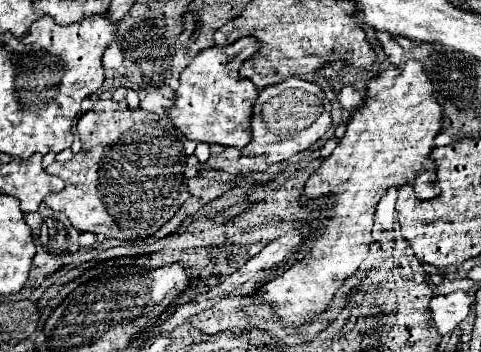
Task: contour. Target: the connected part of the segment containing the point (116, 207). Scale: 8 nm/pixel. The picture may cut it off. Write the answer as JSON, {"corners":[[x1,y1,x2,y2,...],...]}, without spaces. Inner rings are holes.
{"corners":[[109,101,111,107,107,107,107,111,89,111,79,119,77,131,83,137,83,149,73,155,71,161,53,163,45,169,47,173,65,181,65,189,61,193,47,195,45,203,55,211,65,213,71,225,81,233,89,231,119,241,141,241,155,235,189,197,183,175,187,155,183,151,183,141,169,119,147,113,143,109,131,111,125,101]]}

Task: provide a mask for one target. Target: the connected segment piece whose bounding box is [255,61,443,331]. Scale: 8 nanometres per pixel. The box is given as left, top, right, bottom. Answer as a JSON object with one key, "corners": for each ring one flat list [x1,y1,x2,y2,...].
{"corners":[[407,61,401,67,391,65,379,77,367,81,363,105,351,115,347,131,335,151,323,159,321,167,309,177,301,197,301,201,333,197,335,206,329,217,335,223,335,243,331,243,331,251,321,251,319,255,319,243,315,243,309,253,305,253,305,259,295,261,293,267,281,269,273,281,265,283,255,293,273,309,277,323,301,331,311,323,313,315,321,315,329,307,343,281,359,271,371,245,373,213,387,189,411,185,419,199,433,199,439,195,437,173,429,153,441,129,443,107,435,101,435,89,431,85,419,61]]}

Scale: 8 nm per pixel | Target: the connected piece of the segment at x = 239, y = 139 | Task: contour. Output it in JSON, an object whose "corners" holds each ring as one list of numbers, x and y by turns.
{"corners":[[243,37,227,47,211,47,201,51,191,65,181,73,175,105,169,109,169,117,177,129,197,143,217,143,225,147,243,149,251,141,251,113,257,99,257,87,249,79,239,77,243,61,251,59,261,49,255,37]]}

